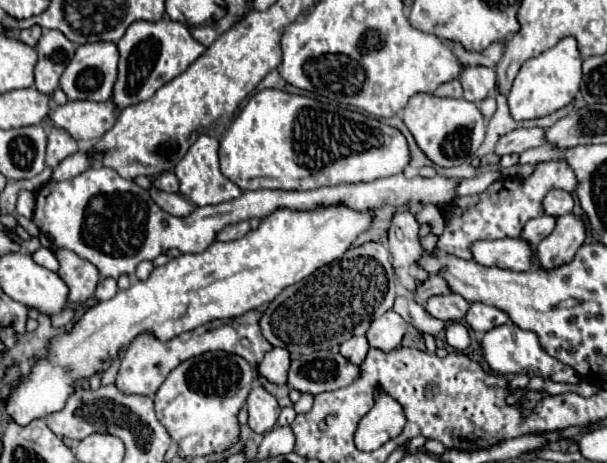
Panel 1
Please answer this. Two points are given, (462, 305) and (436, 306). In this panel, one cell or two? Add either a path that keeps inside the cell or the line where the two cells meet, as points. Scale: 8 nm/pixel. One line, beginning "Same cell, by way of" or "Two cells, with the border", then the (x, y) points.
Same cell, by way of (458, 301)

